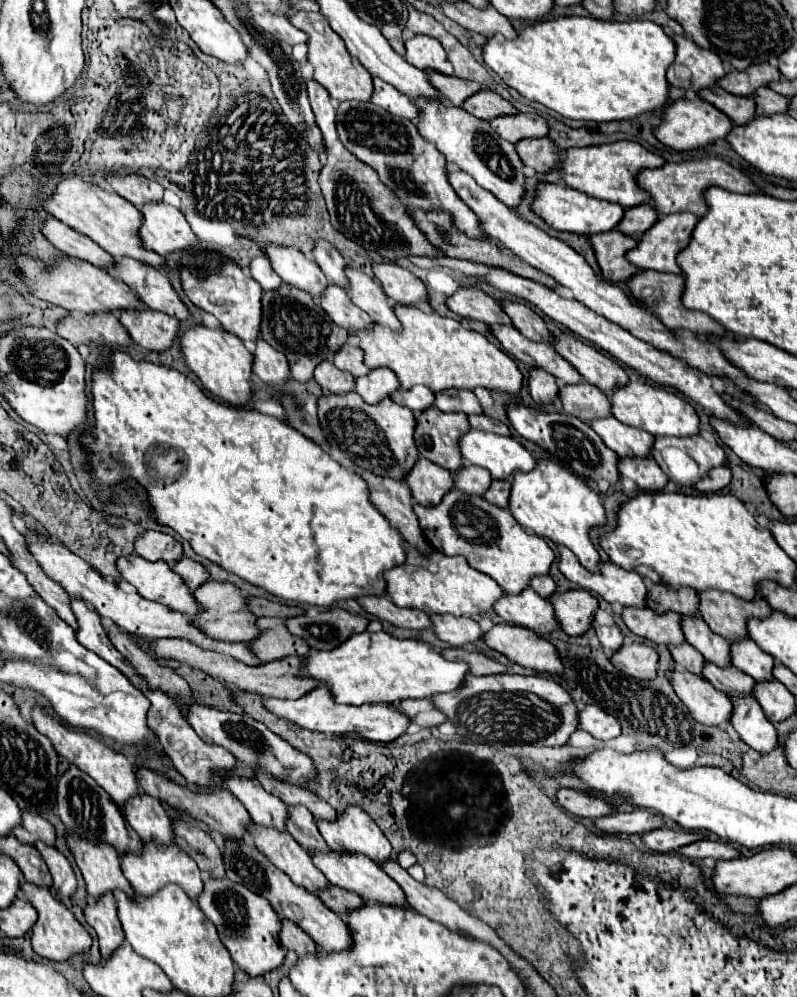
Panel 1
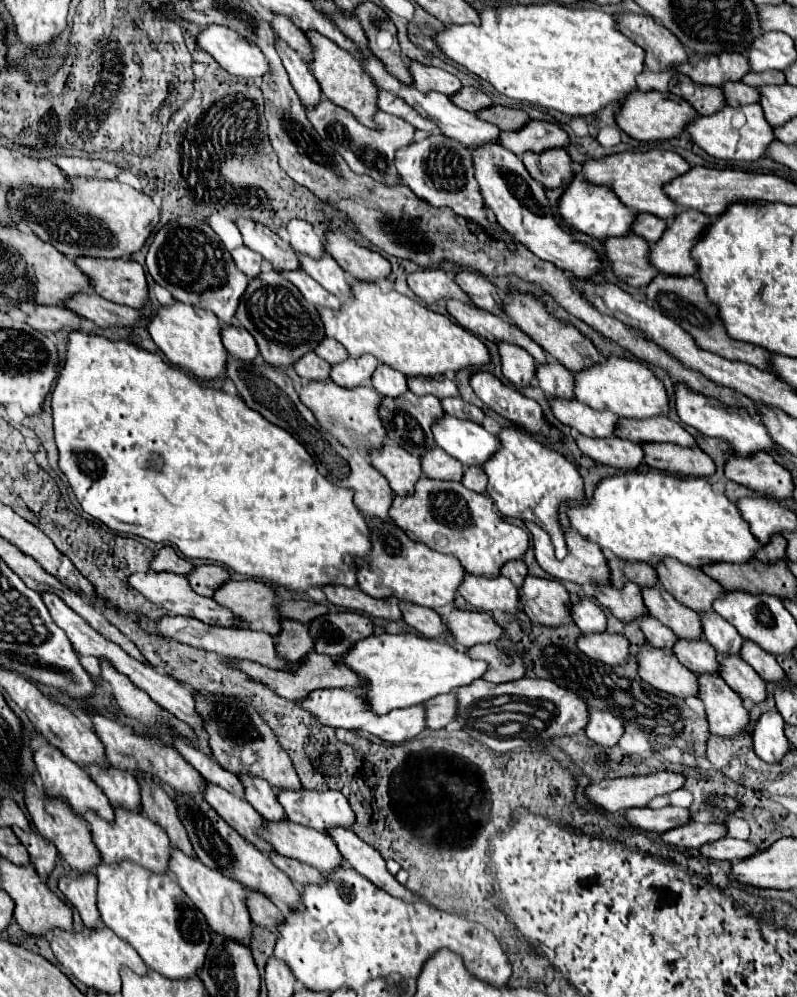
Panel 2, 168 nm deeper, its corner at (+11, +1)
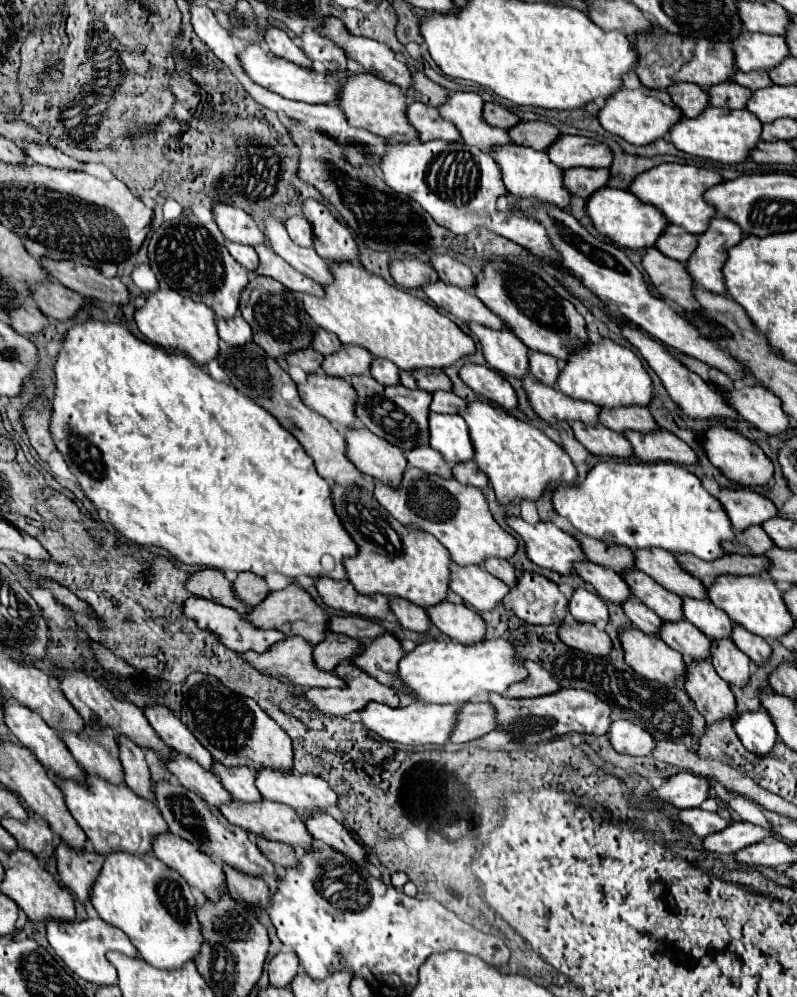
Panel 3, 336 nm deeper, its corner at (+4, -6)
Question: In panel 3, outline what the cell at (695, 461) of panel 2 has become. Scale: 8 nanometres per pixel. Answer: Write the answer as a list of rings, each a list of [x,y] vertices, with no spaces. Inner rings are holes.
[[[660,430],[654,434],[628,432],[626,438],[632,442],[636,458],[646,464],[656,464],[656,462],[674,462],[680,466],[698,464],[698,454],[668,430],[664,432]]]

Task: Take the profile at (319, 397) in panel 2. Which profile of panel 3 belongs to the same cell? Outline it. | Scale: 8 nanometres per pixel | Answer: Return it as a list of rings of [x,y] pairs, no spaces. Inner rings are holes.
[[[324,372],[308,374],[306,384],[298,386],[298,394],[308,408],[328,418],[338,432],[362,426],[354,412],[356,390],[346,380],[326,376]]]

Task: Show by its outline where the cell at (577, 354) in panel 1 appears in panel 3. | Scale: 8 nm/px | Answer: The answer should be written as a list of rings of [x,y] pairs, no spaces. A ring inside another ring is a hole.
[[[496,258],[484,264],[484,278],[478,280],[474,294],[494,312],[498,314],[506,326],[530,348],[536,352],[550,354],[562,362],[568,360],[572,352],[584,348],[588,340],[584,318],[576,312],[570,300],[558,296],[536,272],[528,270],[522,264]]]

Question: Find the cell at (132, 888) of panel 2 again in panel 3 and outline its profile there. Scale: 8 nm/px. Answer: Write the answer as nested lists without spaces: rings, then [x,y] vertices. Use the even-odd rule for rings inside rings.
[[[114,852],[106,856],[102,872],[92,886],[90,902],[104,922],[126,932],[140,956],[160,970],[176,970],[200,954],[204,936],[196,918],[192,890],[180,874],[154,854],[140,858]]]

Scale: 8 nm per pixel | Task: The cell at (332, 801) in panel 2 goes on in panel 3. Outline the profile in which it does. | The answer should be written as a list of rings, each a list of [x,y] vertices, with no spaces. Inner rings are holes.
[[[264,768],[256,774],[256,786],[266,800],[288,804],[300,816],[338,806],[338,796],[328,782],[312,774],[284,774]]]

